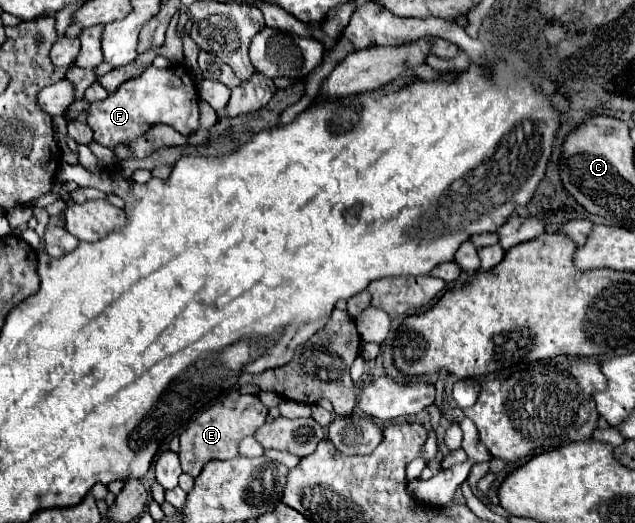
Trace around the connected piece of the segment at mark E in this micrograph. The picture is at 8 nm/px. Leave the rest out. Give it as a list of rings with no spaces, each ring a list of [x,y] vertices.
[[[230,390],[222,400],[212,402],[184,424],[184,432],[180,434],[180,452],[178,452],[182,470],[190,476],[198,476],[204,464],[208,464],[210,460],[236,458],[240,440],[254,434],[266,422],[266,416],[268,416],[268,408],[260,402],[258,396]]]

